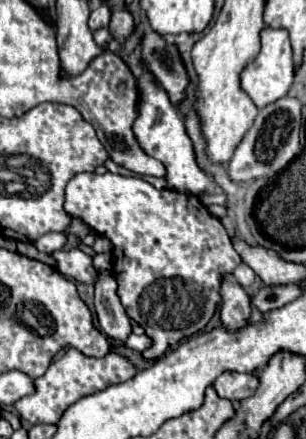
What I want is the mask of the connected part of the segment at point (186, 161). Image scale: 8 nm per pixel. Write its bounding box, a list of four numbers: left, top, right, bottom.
[133,71,215,195]

